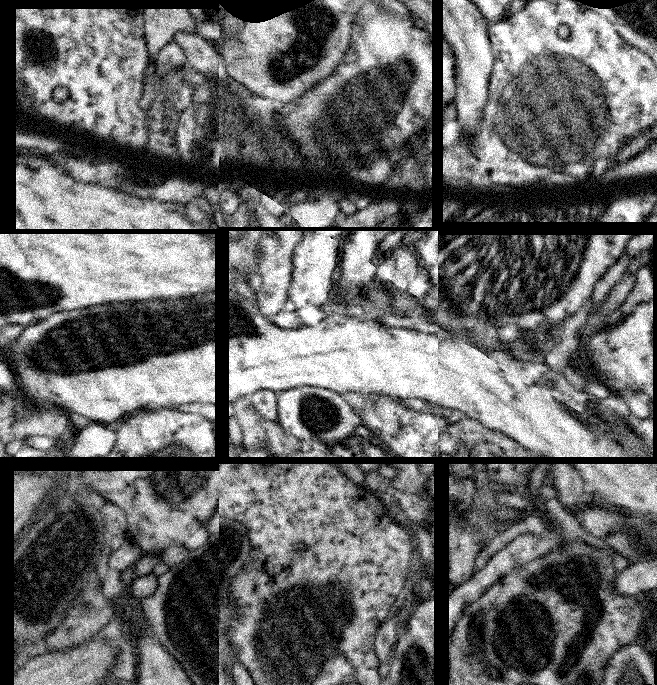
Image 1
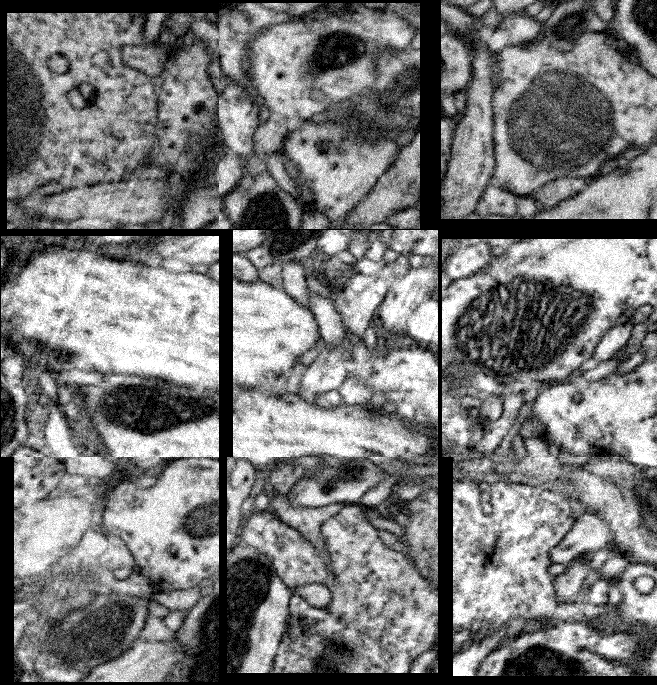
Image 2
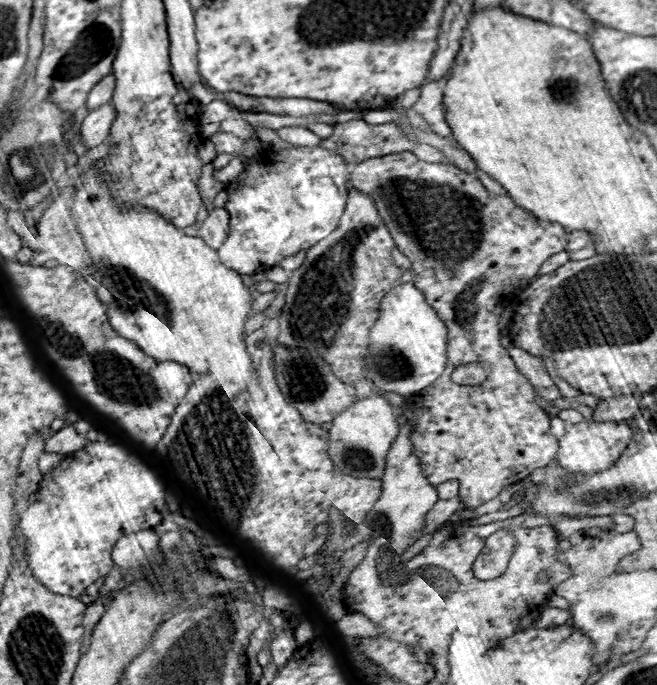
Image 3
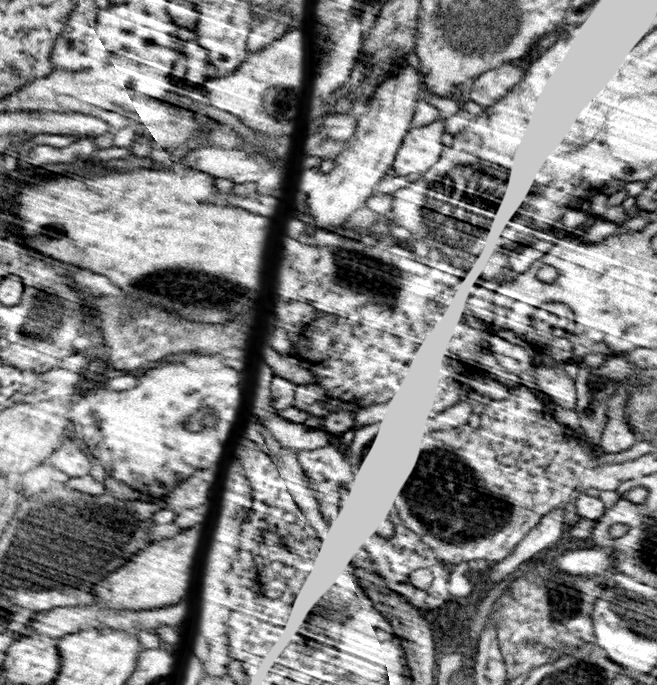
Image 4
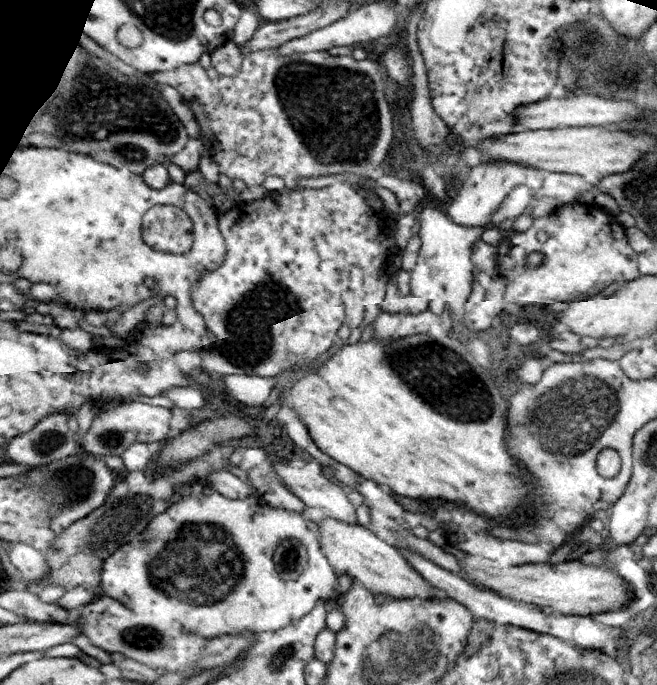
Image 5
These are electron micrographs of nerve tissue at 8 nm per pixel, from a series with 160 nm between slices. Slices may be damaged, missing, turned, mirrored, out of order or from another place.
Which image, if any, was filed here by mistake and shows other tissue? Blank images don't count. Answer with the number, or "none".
3

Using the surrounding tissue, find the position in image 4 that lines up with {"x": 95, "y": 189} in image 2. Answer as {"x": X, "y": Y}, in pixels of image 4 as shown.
{"x": 25, "y": 90}

